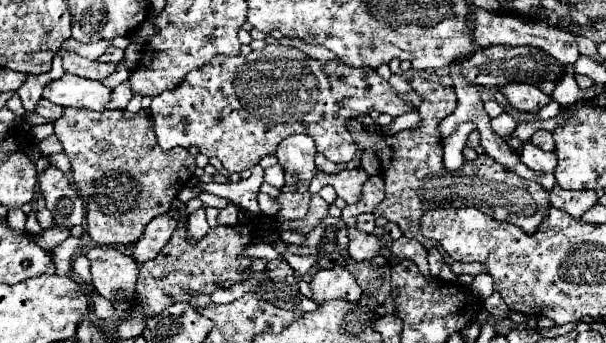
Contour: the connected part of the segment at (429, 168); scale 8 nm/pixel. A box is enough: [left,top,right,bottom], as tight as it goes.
[348,76,550,276]

